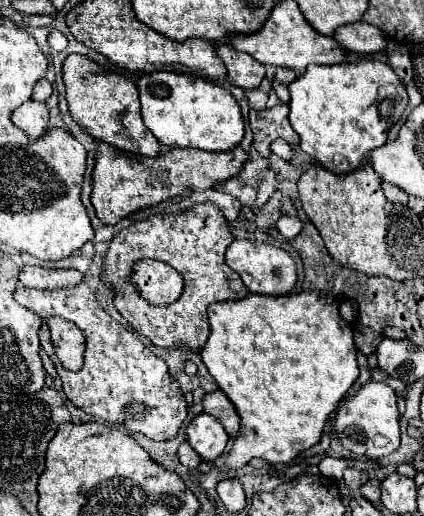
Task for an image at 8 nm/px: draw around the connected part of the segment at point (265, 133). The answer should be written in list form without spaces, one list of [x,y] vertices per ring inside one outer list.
[[[278,104],[274,108],[264,110],[250,110],[250,126],[254,132],[252,146],[268,158],[270,142],[276,138],[286,140],[292,148],[298,146],[298,134],[292,130],[288,122],[288,104]]]

